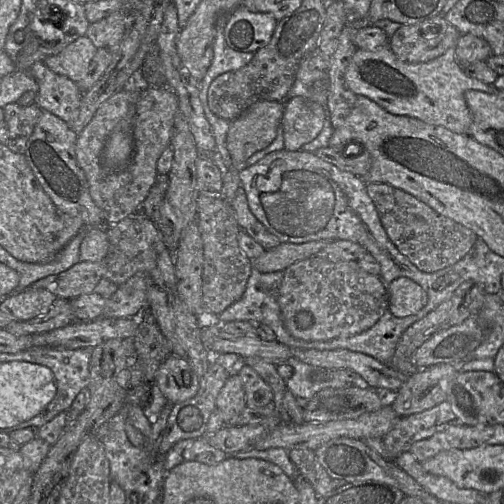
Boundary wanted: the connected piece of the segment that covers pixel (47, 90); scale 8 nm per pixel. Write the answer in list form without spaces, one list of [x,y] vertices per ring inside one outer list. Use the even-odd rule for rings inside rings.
[[[43,61],[35,62],[29,69],[38,84],[35,104],[51,112],[66,123],[72,123],[79,114],[82,92],[77,83],[50,70]]]

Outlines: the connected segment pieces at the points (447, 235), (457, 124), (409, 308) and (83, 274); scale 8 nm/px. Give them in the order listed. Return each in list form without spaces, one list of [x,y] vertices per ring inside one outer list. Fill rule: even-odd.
[[[367,183],[380,222],[390,241],[419,270],[434,273],[465,257],[478,236],[465,226],[447,218],[413,195],[385,183]]]
[[[389,45],[375,50],[357,49],[345,72],[348,88],[376,102],[394,115],[417,118],[427,124],[442,126],[457,134],[467,134],[472,115],[464,94],[468,90],[492,93],[496,89],[465,74],[456,59],[455,47],[425,63],[407,63],[398,59]]]
[[[406,277],[393,280],[388,286],[388,310],[395,317],[417,314],[428,302],[427,293],[416,282]]]
[[[80,261],[64,272],[36,281],[32,287],[46,289],[57,298],[71,301],[92,293],[102,276],[101,262]]]

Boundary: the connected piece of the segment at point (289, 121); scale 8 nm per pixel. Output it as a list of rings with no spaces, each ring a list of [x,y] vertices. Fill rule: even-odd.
[[[300,96],[286,99],[281,120],[284,150],[301,150],[319,135],[325,120],[326,111],[320,103]]]

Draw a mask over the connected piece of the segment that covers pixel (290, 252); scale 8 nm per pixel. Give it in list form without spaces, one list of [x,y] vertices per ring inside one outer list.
[[[313,241],[303,244],[282,243],[278,247],[265,251],[251,261],[252,268],[261,273],[283,272],[290,265],[316,256],[330,241]]]

